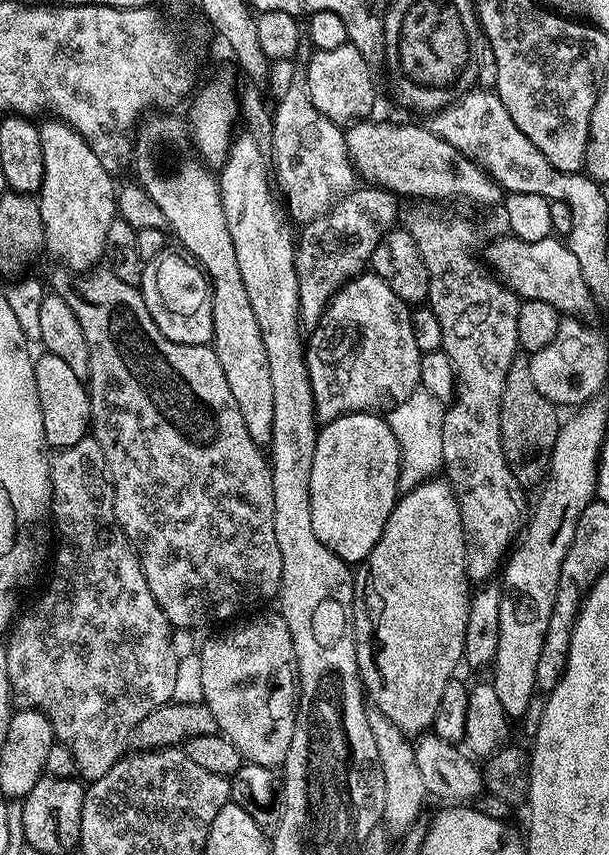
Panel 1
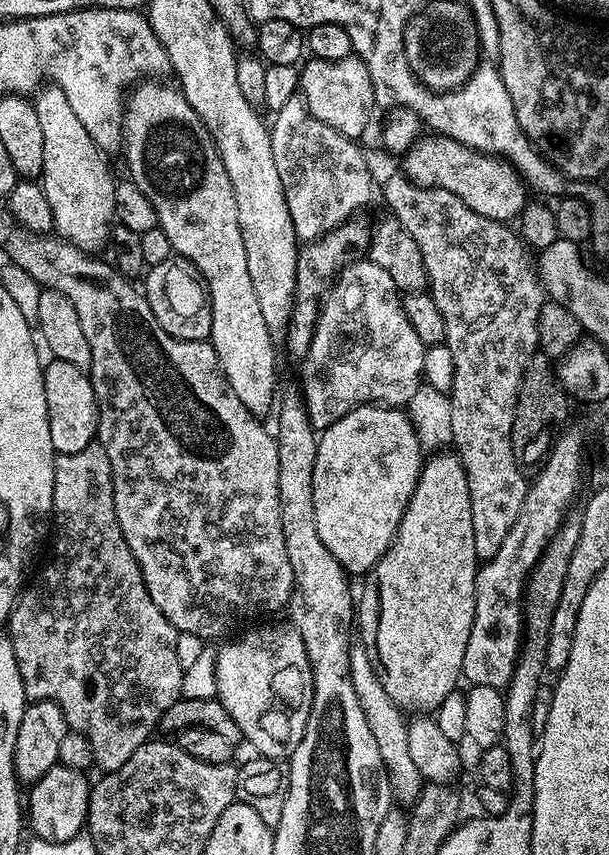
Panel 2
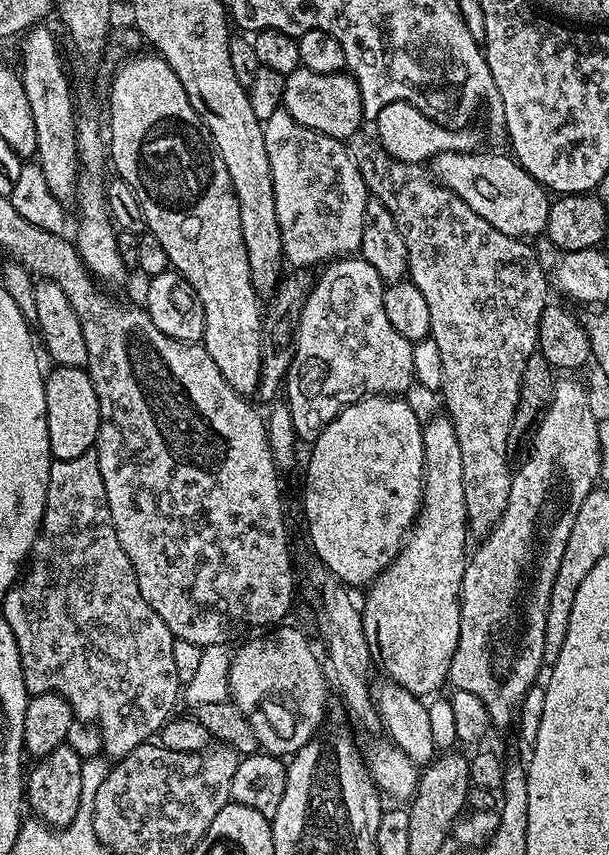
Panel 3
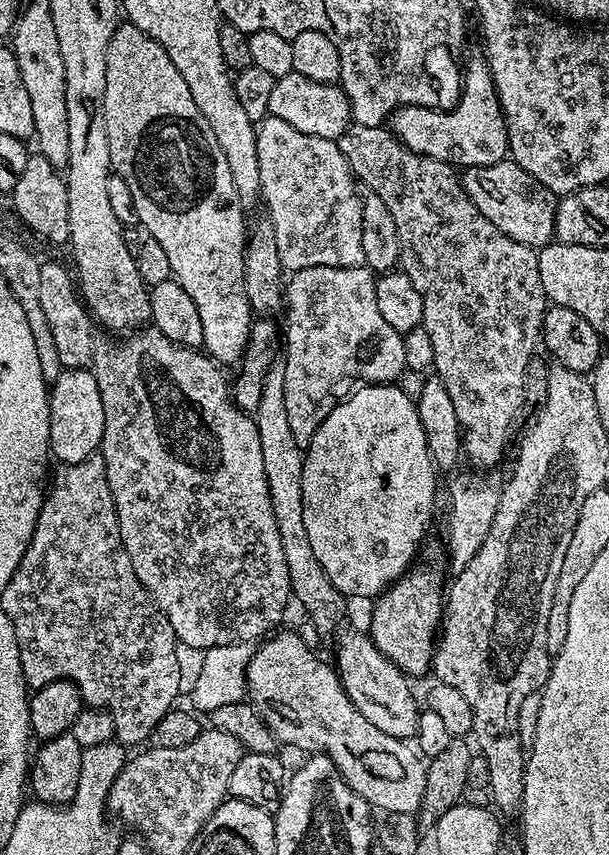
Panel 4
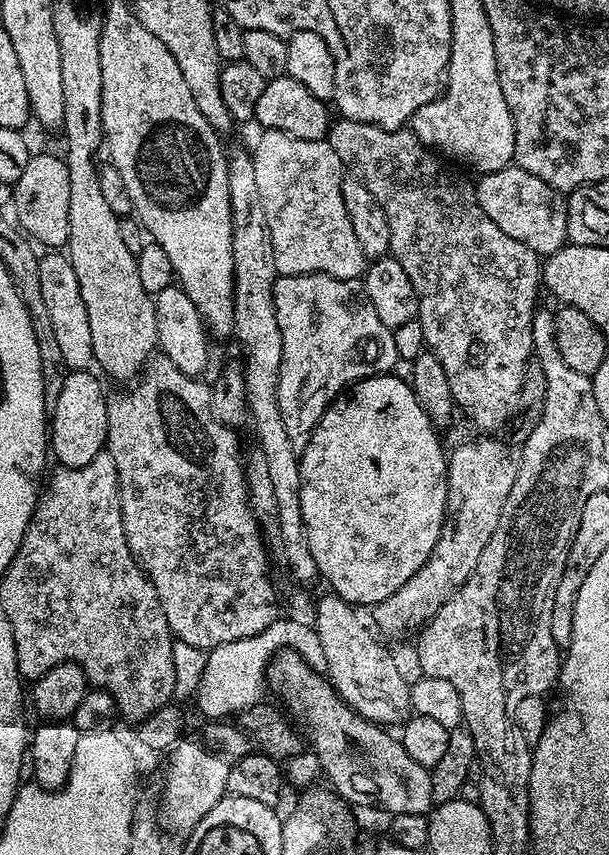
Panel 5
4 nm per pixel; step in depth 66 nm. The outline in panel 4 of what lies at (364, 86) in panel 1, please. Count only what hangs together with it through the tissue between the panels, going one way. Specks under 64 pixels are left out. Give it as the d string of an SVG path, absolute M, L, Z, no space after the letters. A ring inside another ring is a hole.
M297 72L279 77L270 93L269 113L286 122L304 135L314 135L339 141L340 135L353 123L350 102L346 98L339 83L323 84L314 82L314 78L306 78Z

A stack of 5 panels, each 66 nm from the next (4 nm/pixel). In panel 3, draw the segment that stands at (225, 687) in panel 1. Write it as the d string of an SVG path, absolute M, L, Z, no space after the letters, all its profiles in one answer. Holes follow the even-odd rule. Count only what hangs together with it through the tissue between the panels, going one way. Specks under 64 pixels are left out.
M284 627L253 635L232 652L228 695L238 710L244 712L260 748L271 755L288 758L321 731L330 684L321 657L319 660L312 653L307 638L296 628Z

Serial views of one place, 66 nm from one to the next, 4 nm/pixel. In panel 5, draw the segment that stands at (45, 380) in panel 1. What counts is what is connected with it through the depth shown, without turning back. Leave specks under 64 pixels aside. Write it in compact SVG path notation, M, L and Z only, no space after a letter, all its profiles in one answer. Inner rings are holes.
M69 371L58 394L58 406L50 414L50 452L66 468L86 466L95 456L105 451L108 443L108 396L100 385L95 371Z

